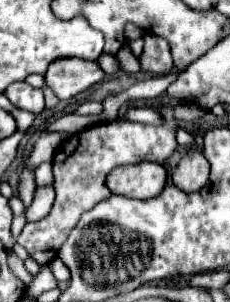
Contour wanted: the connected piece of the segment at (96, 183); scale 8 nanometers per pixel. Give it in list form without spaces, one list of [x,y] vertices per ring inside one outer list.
[[[177,105],[173,109],[163,109],[161,115],[167,119],[165,125],[153,127],[143,123],[133,123],[127,119],[117,119],[111,123],[99,123],[91,129],[85,129],[83,133],[77,133],[59,145],[55,157],[53,157],[53,175],[55,175],[55,203],[49,211],[49,215],[37,223],[27,223],[23,227],[23,233],[19,237],[19,245],[27,249],[29,257],[39,265],[51,263],[59,253],[59,247],[67,239],[67,235],[73,231],[79,217],[95,207],[95,203],[109,199],[109,187],[105,185],[107,175],[119,167],[119,165],[133,165],[139,161],[157,161],[165,163],[177,149],[175,141],[175,127],[179,121],[194,121],[204,116],[207,111],[196,105]]]

